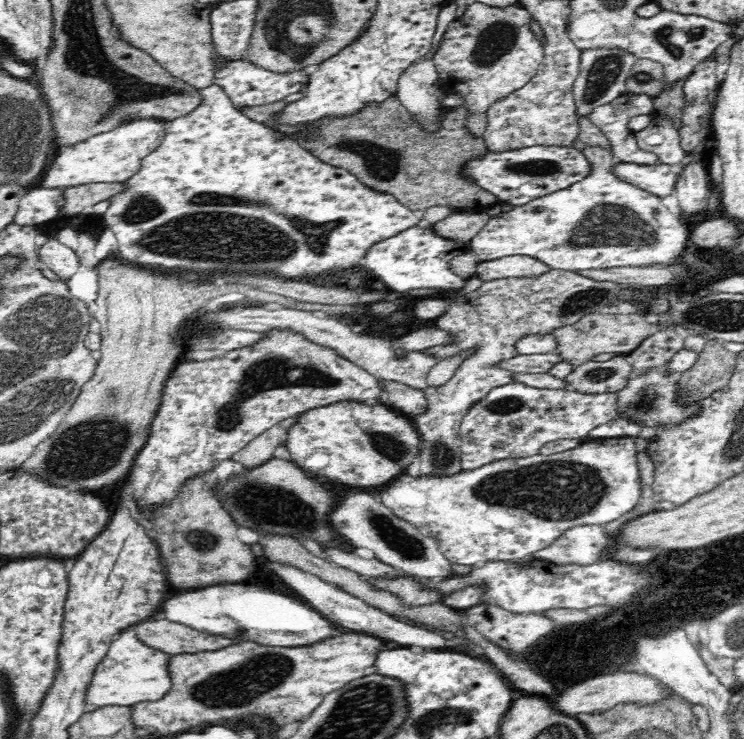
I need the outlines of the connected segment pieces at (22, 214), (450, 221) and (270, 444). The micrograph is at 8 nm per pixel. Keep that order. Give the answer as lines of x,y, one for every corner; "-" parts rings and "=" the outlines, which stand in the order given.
34,187
24,191
19,200
18,212
14,214
14,223
20,226
43,227
61,218
64,189
=
464,211
462,214
459,212
453,213
450,217
443,218
440,222
432,225
433,231
442,238
451,238
452,240
461,240
462,242
471,242
472,238
480,232
481,228
484,228
486,222
490,220
491,216
487,213
470,213
=
296,418
292,420
282,420
279,424
272,426
260,436
253,438
242,450
235,452
231,456
233,460
242,464
244,469
256,468
270,460
274,450
280,445
284,445
288,440
288,430
297,424

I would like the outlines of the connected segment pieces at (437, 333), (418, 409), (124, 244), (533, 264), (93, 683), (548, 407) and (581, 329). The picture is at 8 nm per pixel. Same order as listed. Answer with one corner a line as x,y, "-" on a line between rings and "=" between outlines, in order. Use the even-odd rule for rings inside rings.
433,323
426,324
422,328
415,329
406,333
405,335
393,339
392,349
399,352
399,349
404,349
408,351
424,351
428,348
434,348
434,346
446,346
446,343
451,343
453,341
453,336
447,331
438,328
438,326
-
431,327
435,327
431,329
=
380,380
380,385
382,385
382,390
388,392
391,407
409,418
422,414
428,406
423,390
416,390
405,384
389,380
=
213,84
201,91
202,102
187,115
169,120
167,133
160,146
154,152
144,156
140,164
140,170
124,183
124,192
118,192
108,198
110,205
102,215
102,222
114,233
121,260
130,260
134,265
144,268
152,268
156,271
174,272
183,275
209,275
215,272
249,272
250,274
270,274
284,280
297,280
309,282
316,276
330,274
330,272
342,271
360,265
360,262
368,248
372,248
376,242
396,236
398,232
404,232
412,226
423,223
422,211
406,208
395,196
386,192
378,192
374,188
368,188
362,184
355,174
345,168
336,168
326,164
323,160
312,155
306,149
300,147
295,141
275,136
275,131
266,125
250,120
244,113
234,108
232,101
226,93
=
503,256
496,260
480,261
476,276
482,281
503,278
528,278
548,272
549,266
530,256
=
136,625
128,627
116,636
106,656
96,666
84,698
84,710
92,712
100,707
130,707
132,704
164,698
172,688
168,660
168,654
158,652
138,639
=
518,382
492,388
480,402
472,405
459,426
461,438
460,464
463,470
480,468
495,460
520,458
539,454
546,443
562,439
585,439
590,432
618,417
618,395
613,392
588,394
569,389
534,388
=
605,312
591,313
585,315
576,324
556,328
552,334
558,341
556,353
564,362
573,368
592,361
592,358
599,354
614,353
615,355
625,356
632,354
640,344
659,332
659,326
652,324
652,320
646,320
641,315
635,314
608,314

